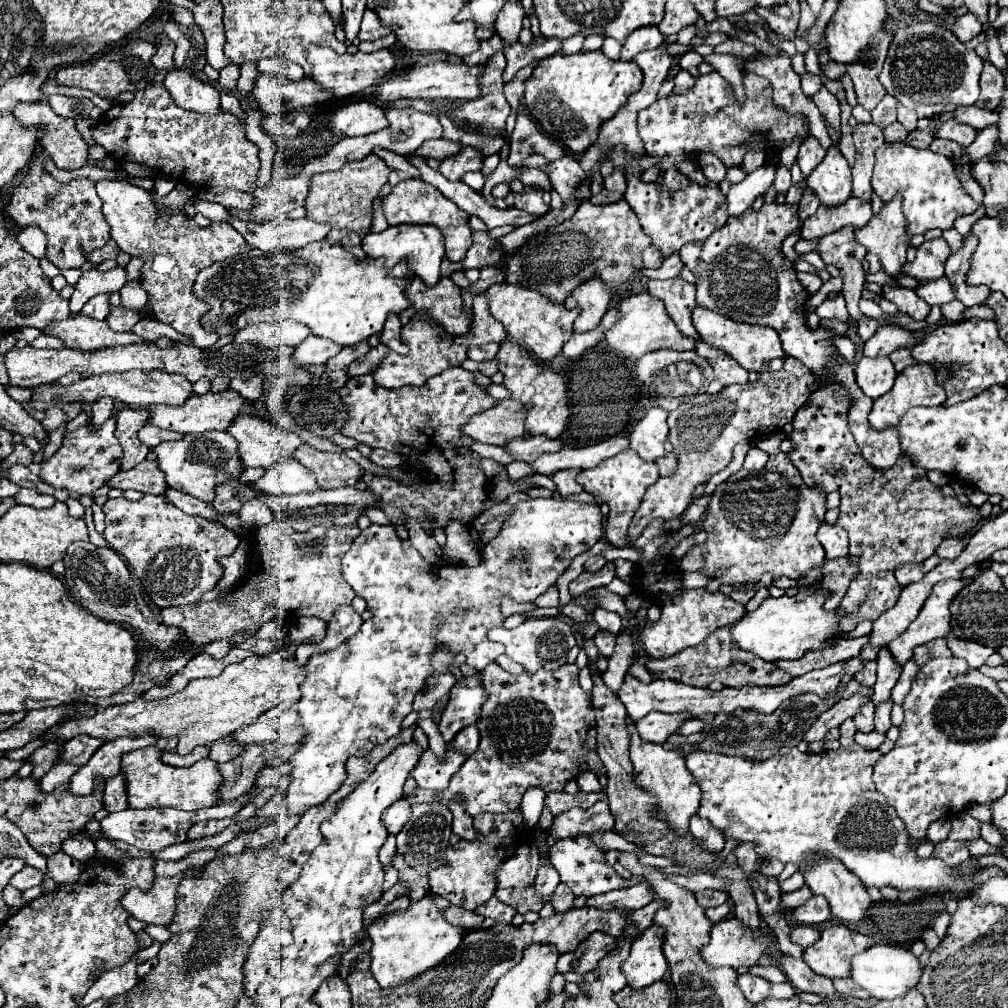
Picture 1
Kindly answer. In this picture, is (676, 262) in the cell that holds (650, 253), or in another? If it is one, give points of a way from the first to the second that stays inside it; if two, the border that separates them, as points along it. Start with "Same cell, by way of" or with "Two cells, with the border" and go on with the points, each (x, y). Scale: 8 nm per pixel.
Two cells, with the border (643, 268), (649, 270), (659, 269), (662, 266), (663, 260)

